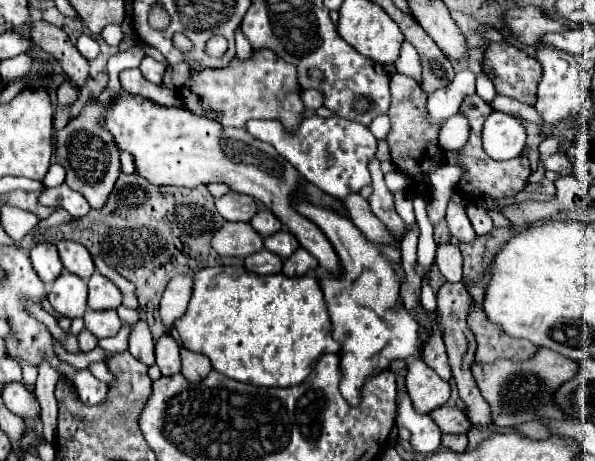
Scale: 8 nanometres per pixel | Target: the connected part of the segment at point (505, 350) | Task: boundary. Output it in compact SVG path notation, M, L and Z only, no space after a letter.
M476 301L470 305L468 325L476 337L476 361L496 361L498 357L524 361L534 355L536 347L530 341L506 337L498 325L492 325L486 319L482 307Z

